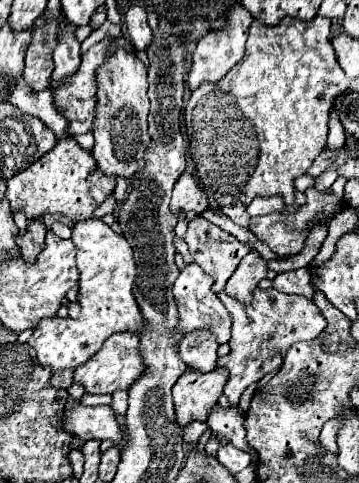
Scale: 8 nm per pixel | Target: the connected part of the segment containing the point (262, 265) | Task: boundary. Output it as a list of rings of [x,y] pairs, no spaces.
[[[251,251],[241,261],[241,265],[235,269],[233,277],[227,281],[225,293],[235,297],[235,299],[239,299],[239,301],[249,303],[251,301],[251,293],[257,287],[257,283],[267,277],[267,271],[269,271],[267,263],[269,261],[263,259],[257,251]]]

